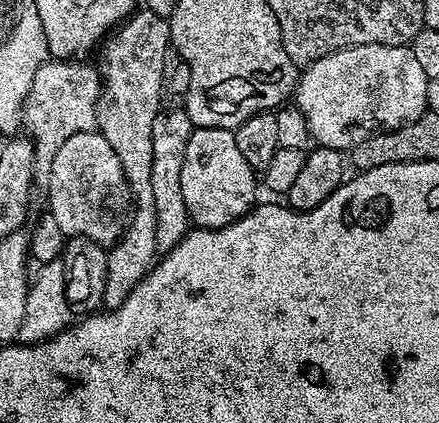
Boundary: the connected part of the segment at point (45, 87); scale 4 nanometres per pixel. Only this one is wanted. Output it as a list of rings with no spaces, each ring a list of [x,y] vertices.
[[[48,60],[37,68],[33,84],[23,101],[22,129],[35,145],[35,173],[47,175],[53,168],[53,156],[61,144],[77,132],[95,130],[95,105],[99,103],[101,79],[94,65],[86,66],[83,60]]]

